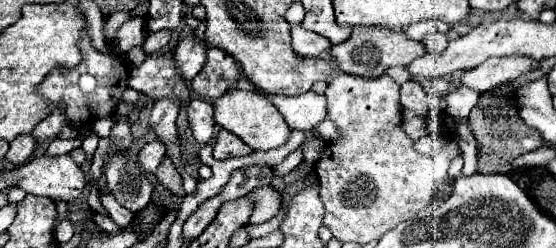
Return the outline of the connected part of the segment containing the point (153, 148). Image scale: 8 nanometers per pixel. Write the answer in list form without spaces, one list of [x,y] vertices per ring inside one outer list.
[[[161,142],[145,144],[145,146],[141,148],[141,154],[137,156],[141,168],[143,168],[145,172],[149,172],[149,174],[157,170],[157,166],[163,162],[163,158],[165,158],[165,148],[163,148]]]

